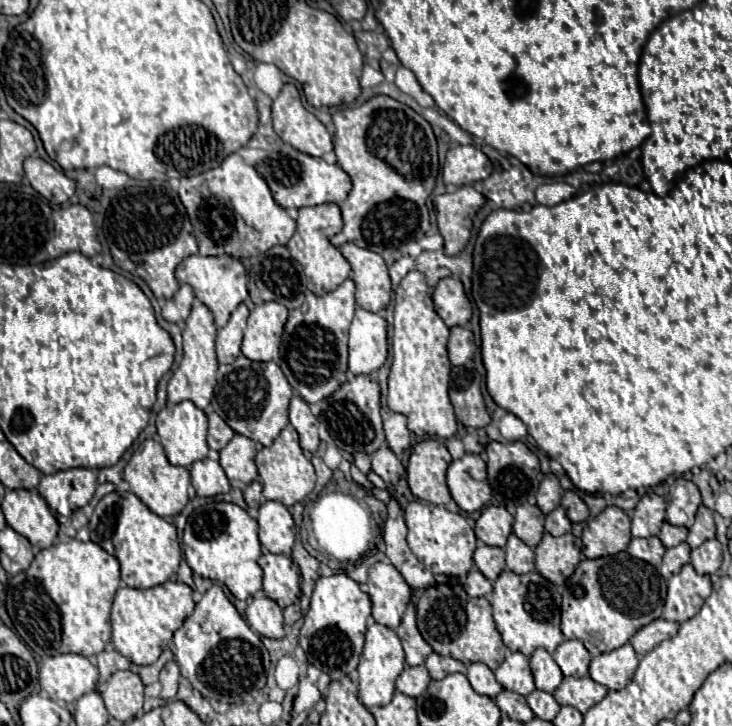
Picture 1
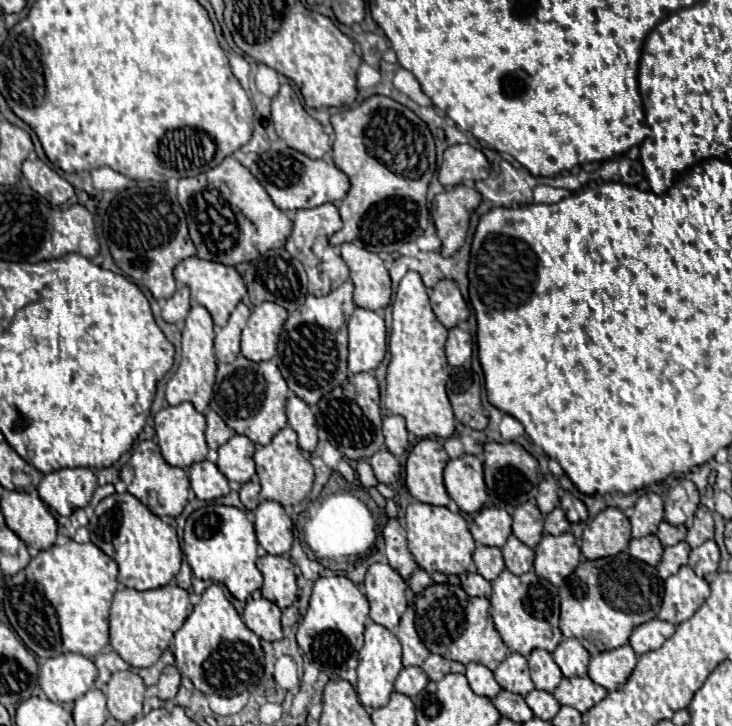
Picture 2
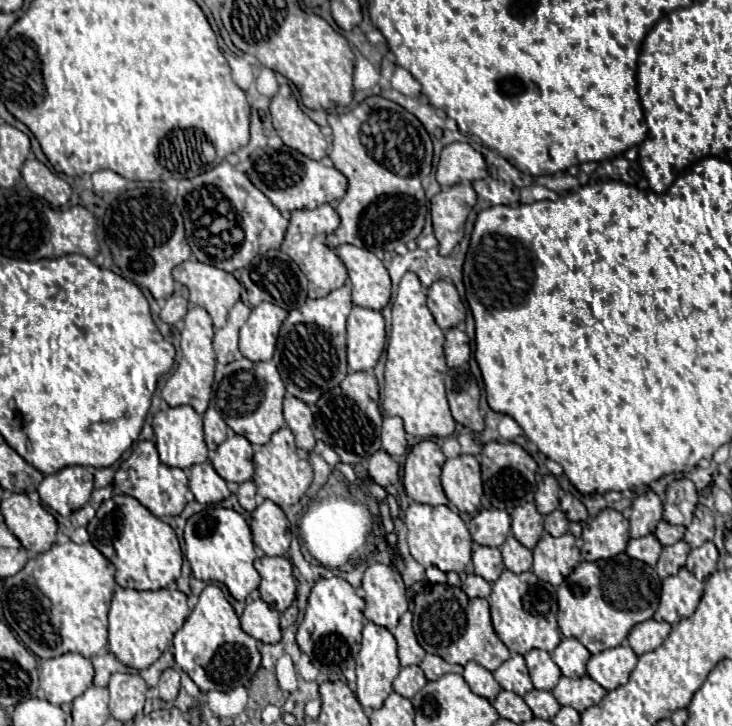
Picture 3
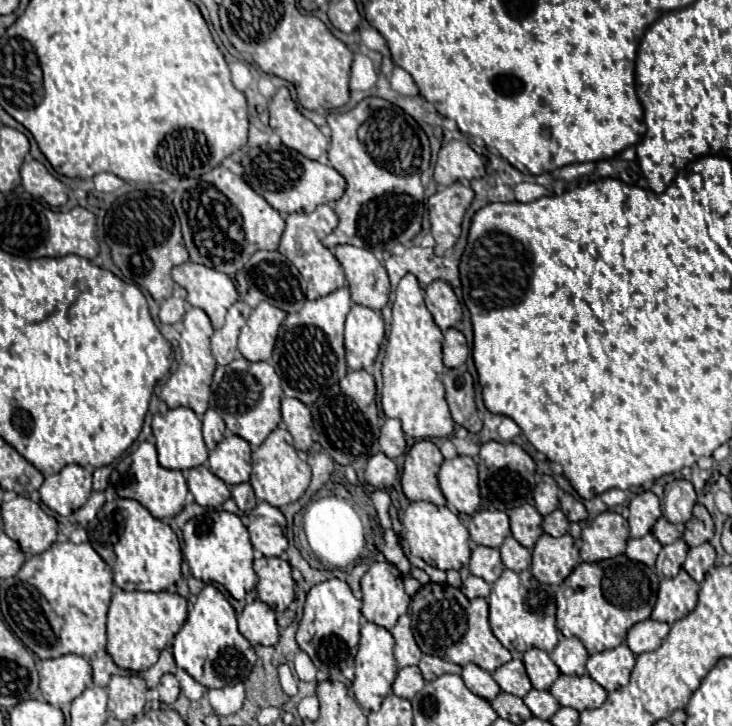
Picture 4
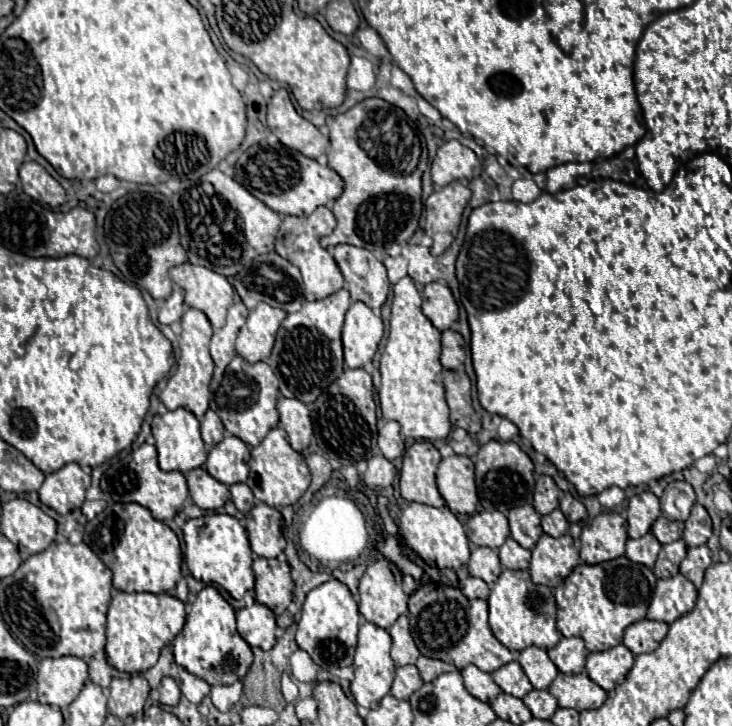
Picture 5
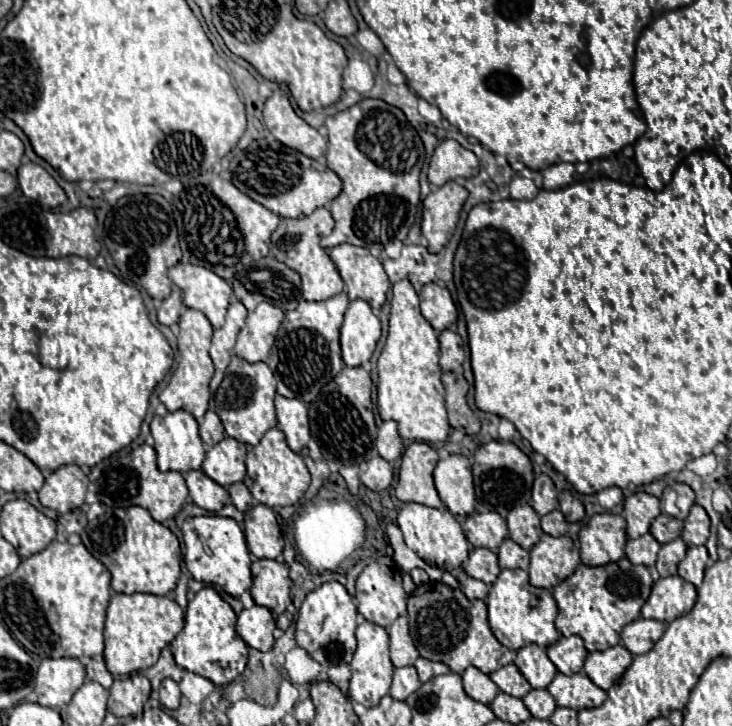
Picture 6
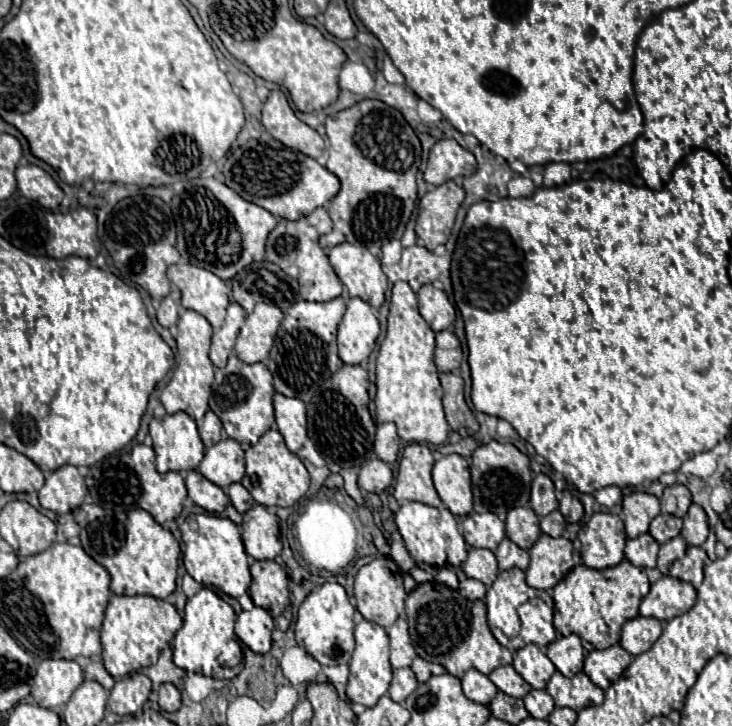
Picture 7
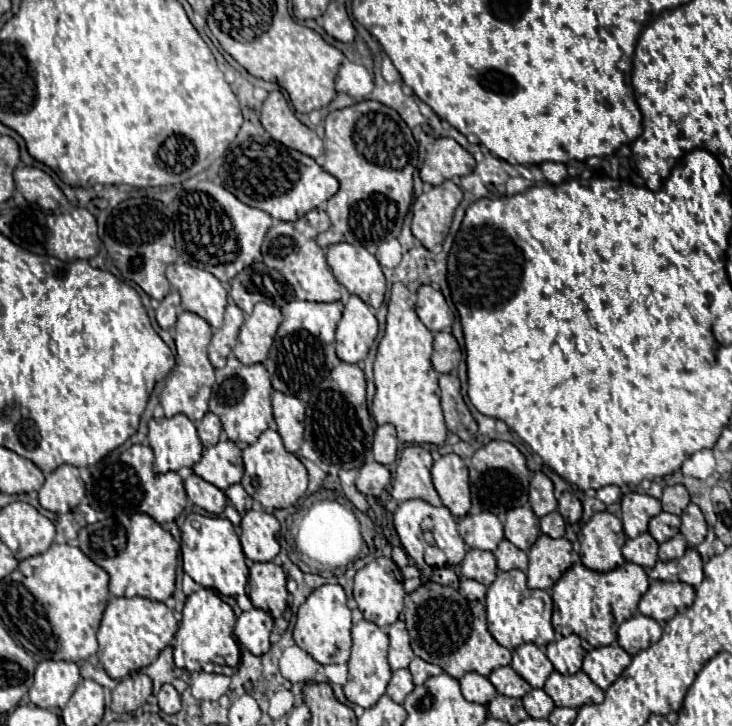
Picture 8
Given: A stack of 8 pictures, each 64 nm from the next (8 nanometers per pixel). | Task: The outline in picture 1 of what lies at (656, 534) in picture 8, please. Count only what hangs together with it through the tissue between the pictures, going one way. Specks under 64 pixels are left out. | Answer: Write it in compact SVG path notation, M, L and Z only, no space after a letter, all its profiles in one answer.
M664 522L662 528L660 528L658 538L662 540L662 544L664 544L666 548L672 548L672 546L684 542L684 540L686 540L686 534L688 534L688 530L686 530L684 526L672 526L672 524Z

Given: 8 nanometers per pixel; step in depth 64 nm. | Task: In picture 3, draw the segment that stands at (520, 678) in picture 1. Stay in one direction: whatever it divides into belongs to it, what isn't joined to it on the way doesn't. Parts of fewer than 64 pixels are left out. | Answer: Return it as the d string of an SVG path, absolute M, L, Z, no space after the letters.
M520 654L508 658L498 670L494 670L494 678L504 690L510 690L518 696L524 696L526 692L530 692L534 688L530 682L530 676L528 676L526 662Z

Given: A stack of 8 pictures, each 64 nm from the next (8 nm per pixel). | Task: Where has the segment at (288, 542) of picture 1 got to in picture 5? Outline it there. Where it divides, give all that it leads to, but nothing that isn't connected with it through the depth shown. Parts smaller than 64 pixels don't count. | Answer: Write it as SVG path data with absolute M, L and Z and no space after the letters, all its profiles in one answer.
M258 504L246 514L246 532L250 548L256 556L276 558L286 546L280 528L280 514L268 504Z

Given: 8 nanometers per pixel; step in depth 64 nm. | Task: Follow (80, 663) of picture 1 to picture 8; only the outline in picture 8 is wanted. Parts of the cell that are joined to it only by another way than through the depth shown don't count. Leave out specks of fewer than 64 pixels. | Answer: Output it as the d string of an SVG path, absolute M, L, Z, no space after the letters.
M44 660L38 664L34 674L34 684L28 692L30 702L38 708L60 710L66 706L80 680L82 678L74 662Z

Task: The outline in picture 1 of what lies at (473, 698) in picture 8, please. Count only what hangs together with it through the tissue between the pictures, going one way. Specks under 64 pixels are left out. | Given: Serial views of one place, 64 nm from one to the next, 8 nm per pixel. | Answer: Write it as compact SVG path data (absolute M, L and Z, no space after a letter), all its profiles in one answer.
M482 662L470 664L466 678L468 678L470 686L472 686L478 694L484 694L484 696L488 696L488 698L496 698L496 694L502 692L502 686L496 682L494 672L492 672L486 664L482 664Z

